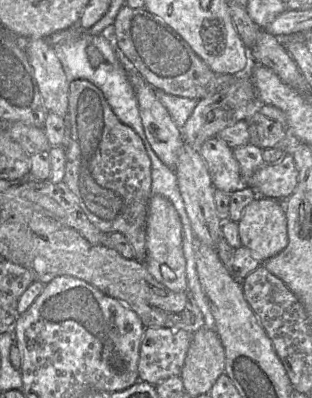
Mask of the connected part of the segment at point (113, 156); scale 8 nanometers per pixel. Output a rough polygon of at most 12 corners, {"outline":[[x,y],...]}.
{"outline":[[87,80],[69,84],[63,182],[146,258],[151,161]]}

